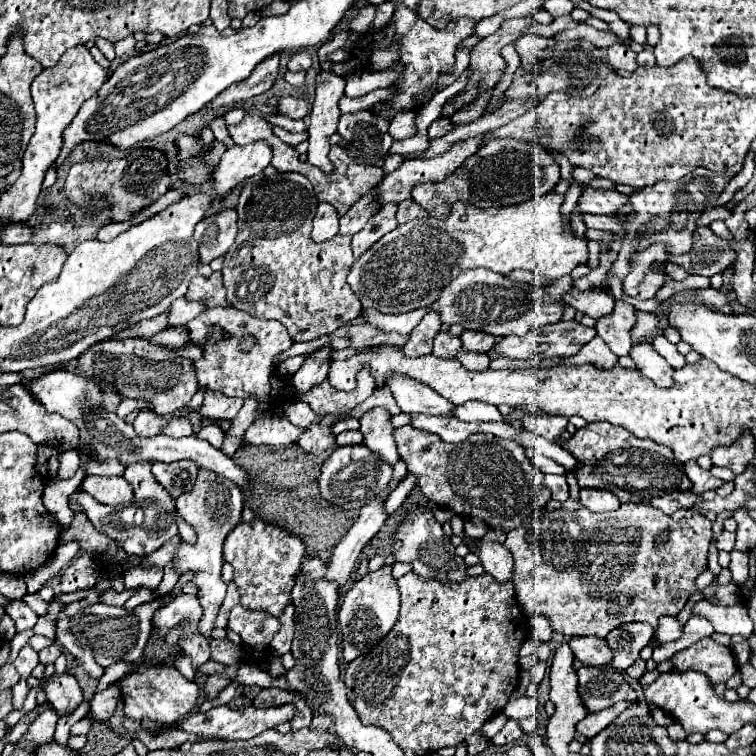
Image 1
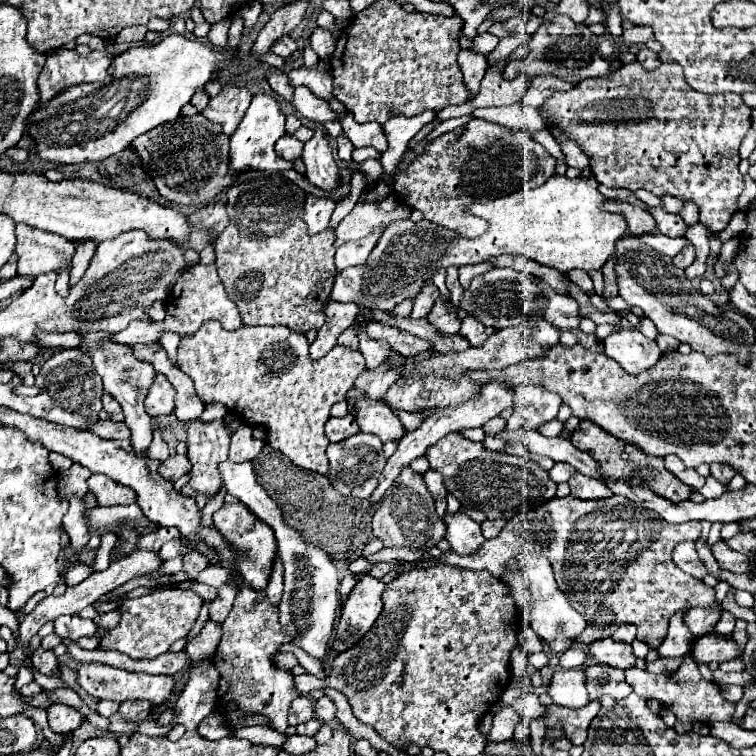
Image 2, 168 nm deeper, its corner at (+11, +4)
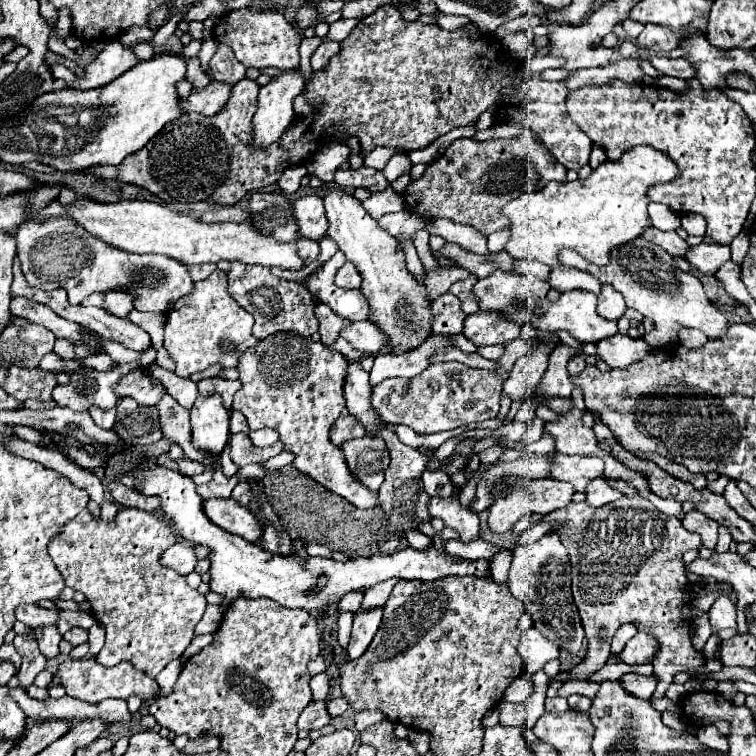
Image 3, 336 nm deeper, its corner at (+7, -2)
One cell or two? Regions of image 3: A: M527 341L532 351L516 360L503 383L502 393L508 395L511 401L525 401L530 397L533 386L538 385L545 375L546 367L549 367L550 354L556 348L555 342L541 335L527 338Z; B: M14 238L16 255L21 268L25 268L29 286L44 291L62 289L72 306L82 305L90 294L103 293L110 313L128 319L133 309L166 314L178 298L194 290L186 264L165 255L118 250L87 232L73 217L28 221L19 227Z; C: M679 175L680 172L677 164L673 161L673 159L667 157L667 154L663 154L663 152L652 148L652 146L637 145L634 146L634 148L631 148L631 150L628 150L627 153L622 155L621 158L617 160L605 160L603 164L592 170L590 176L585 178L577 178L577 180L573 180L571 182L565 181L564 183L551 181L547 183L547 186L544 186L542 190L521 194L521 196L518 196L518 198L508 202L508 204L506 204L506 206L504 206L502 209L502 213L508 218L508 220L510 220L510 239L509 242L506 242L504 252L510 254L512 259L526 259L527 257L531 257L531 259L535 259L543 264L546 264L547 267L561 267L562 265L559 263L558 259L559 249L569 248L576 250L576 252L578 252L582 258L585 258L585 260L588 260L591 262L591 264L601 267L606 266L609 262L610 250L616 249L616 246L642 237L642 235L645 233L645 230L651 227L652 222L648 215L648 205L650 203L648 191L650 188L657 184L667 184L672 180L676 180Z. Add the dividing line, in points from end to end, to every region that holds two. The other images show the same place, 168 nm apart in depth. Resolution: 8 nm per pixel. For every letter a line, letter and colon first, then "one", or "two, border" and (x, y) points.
A: one
B: two, border (103, 294), (112, 289), (121, 289), (133, 298), (134, 308)
C: one

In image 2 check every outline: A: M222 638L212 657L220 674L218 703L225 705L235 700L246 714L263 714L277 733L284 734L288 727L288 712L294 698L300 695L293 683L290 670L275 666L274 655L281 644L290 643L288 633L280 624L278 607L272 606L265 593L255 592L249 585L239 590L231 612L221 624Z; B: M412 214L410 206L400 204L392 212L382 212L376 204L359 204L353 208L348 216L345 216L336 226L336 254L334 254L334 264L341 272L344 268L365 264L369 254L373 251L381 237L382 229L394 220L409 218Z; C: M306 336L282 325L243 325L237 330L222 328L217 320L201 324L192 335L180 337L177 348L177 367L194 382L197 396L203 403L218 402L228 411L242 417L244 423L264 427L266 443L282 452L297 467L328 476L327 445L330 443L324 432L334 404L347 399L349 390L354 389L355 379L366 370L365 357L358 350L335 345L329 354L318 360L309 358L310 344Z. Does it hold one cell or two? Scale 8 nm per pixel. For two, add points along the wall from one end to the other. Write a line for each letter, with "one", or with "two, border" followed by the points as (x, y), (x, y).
A: one
B: two, border (381, 229), (378, 226), (374, 227), (366, 235), (345, 240), (336, 247)
C: one

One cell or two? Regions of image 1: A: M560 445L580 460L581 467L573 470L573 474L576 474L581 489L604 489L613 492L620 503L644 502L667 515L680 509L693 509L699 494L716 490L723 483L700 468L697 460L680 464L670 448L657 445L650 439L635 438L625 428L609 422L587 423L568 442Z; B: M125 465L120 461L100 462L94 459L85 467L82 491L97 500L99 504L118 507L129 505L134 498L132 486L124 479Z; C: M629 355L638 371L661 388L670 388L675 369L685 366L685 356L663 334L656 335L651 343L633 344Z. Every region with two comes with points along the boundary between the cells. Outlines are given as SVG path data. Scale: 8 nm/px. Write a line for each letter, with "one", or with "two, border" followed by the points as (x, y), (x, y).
A: two, border (682, 464), (683, 472), (692, 482), (691, 490), (697, 495)
B: two, border (85, 477), (91, 474), (103, 476), (117, 475), (122, 477)
C: two, border (651, 343), (662, 356), (675, 368)

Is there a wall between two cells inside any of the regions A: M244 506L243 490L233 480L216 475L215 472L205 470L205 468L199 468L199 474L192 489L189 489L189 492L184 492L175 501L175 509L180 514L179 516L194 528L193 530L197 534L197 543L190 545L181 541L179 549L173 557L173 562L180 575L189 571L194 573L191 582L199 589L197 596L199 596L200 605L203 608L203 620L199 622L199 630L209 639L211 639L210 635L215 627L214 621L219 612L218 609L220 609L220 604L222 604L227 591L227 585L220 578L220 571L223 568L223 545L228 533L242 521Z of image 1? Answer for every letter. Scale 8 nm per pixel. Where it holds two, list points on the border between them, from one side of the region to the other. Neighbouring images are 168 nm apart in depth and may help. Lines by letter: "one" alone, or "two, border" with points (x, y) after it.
A: one

